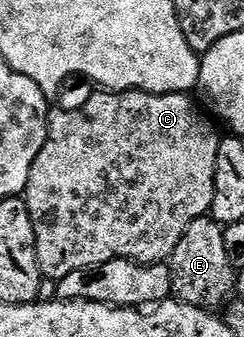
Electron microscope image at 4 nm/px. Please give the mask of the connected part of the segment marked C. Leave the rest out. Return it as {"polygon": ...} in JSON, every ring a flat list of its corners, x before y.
{"polygon":[[137,91,94,92,98,93,92,94,79,109,55,108,51,112,46,142,44,147,40,147,40,155,36,155,36,163,32,163,32,171,28,175,26,184,24,200,28,207,28,215,32,219,32,231,36,235,36,259,43,278,50,280,51,277,51,282,54,283,64,279,64,275,72,275,72,271,95,269,98,265,112,263,116,259,138,261,141,265,169,262,172,251,176,251,176,243,184,239,184,231,188,231,188,227,192,227,196,219,209,214,214,198,216,155,220,137,219,134,214,134,215,122,207,116,203,106,197,100,193,101,193,96,185,93,140,93]]}

